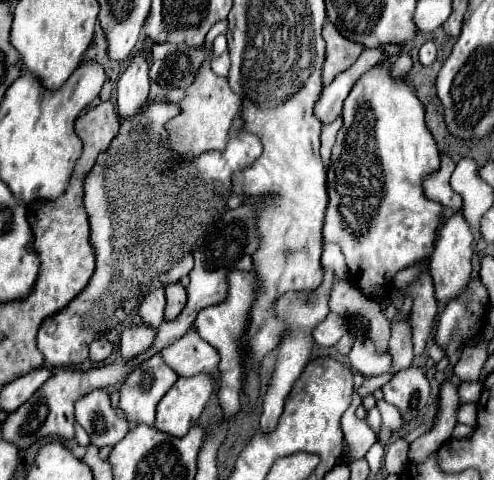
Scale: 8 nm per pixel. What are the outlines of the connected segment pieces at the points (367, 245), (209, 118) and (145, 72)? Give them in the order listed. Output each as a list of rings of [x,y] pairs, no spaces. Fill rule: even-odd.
[[[389,62],[373,66],[357,80],[343,104],[343,128],[337,134],[331,166],[327,170],[329,206],[323,226],[323,240],[341,246],[351,274],[349,282],[361,292],[367,294],[377,286],[391,288],[391,280],[399,270],[409,268],[431,254],[443,208],[425,198],[421,180],[437,168],[439,150],[433,134],[425,126],[425,108],[417,98],[413,84],[393,78]]]
[[[205,62],[203,70],[199,70],[199,78],[195,78],[185,94],[187,96],[179,104],[181,114],[167,124],[169,146],[187,158],[195,158],[201,152],[209,150],[223,150],[227,142],[227,130],[233,118],[241,112],[241,100],[227,86],[227,78],[215,76],[209,68],[209,62]]]
[[[133,54],[129,66],[117,80],[117,112],[121,116],[135,114],[149,94],[149,64],[141,54]]]

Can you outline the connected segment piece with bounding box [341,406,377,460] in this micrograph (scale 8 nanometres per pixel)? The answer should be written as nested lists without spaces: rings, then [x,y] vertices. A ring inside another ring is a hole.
[[[349,406],[341,420],[341,426],[345,432],[345,442],[347,442],[347,452],[349,452],[351,460],[363,458],[365,452],[377,442],[377,434],[367,426],[367,422],[355,418],[355,410],[357,408]]]

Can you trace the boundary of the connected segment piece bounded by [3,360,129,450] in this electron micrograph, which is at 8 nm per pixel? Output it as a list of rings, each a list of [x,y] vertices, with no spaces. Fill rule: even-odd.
[[[117,360],[111,366],[93,368],[93,370],[71,370],[71,368],[55,368],[51,382],[45,382],[19,410],[11,412],[7,420],[3,422],[3,436],[19,446],[21,450],[29,448],[41,438],[61,438],[61,440],[73,440],[75,436],[75,416],[73,406],[75,402],[97,388],[107,388],[117,384],[121,378],[125,378],[129,372],[129,364],[123,360]]]

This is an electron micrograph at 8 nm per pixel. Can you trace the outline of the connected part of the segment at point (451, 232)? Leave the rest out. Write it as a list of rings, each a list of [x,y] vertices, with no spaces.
[[[461,212],[453,214],[441,228],[435,240],[435,250],[429,256],[429,274],[435,284],[435,298],[449,302],[459,296],[467,282],[471,280],[471,258],[473,258],[473,230]]]

